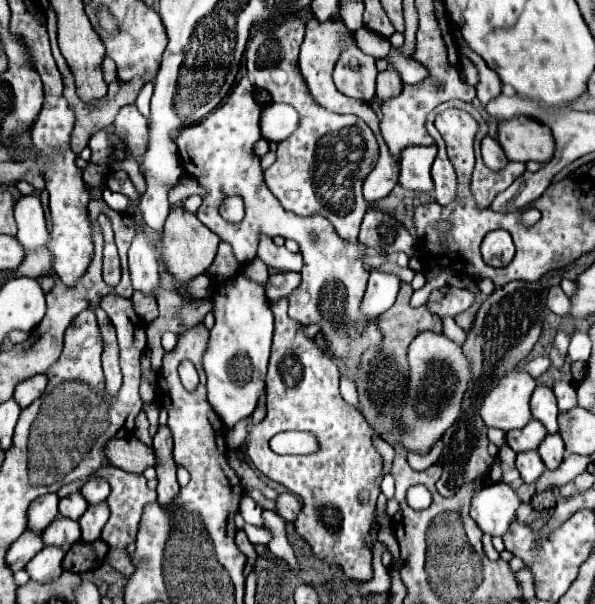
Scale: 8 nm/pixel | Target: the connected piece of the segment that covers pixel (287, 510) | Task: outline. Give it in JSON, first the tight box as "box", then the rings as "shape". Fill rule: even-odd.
{"box":[277,493,301,523],"shape":[[[291,493],[279,495],[279,499],[277,499],[277,513],[285,521],[291,521],[293,523],[297,519],[299,511],[301,511],[301,503],[299,503],[299,499],[295,495],[291,495]]]}

